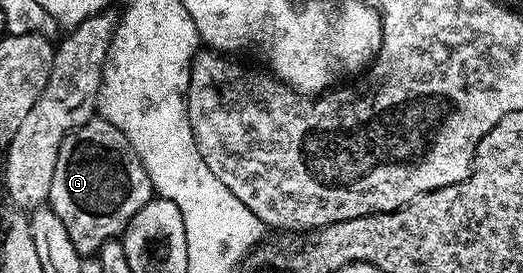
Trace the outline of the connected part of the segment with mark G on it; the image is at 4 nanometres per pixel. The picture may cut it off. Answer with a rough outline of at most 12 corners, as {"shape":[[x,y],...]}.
{"shape":[[93,117],[64,140],[47,206],[81,257],[152,198],[130,141]]}

